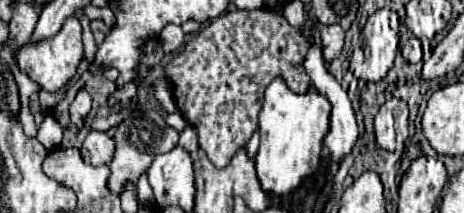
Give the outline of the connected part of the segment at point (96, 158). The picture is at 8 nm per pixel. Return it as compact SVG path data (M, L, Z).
M89 132L83 142L83 152L87 152L89 162L93 166L109 164L113 156L113 140L105 132Z

